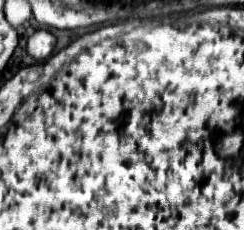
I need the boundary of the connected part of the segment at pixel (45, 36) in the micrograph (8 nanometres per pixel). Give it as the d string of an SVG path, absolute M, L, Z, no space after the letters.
M42 28L42 30L36 30L34 34L28 36L26 52L34 60L48 60L54 54L54 46L56 46L56 38L48 30Z

